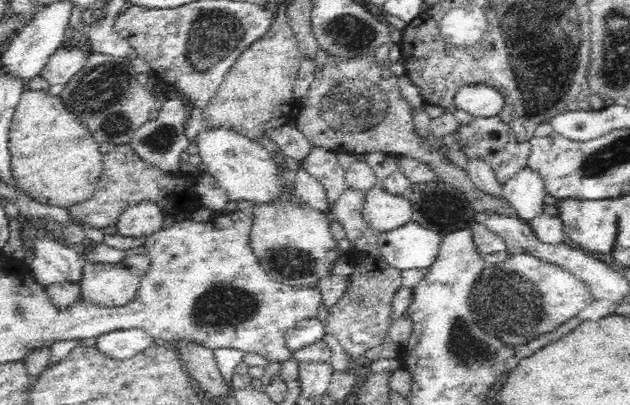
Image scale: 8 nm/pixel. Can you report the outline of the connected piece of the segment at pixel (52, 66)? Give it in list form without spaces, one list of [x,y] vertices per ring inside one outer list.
[[[74,44],[70,47],[58,48],[49,57],[38,75],[50,86],[55,86],[55,84],[65,86],[75,76],[75,73],[84,67],[87,57],[87,52]]]

